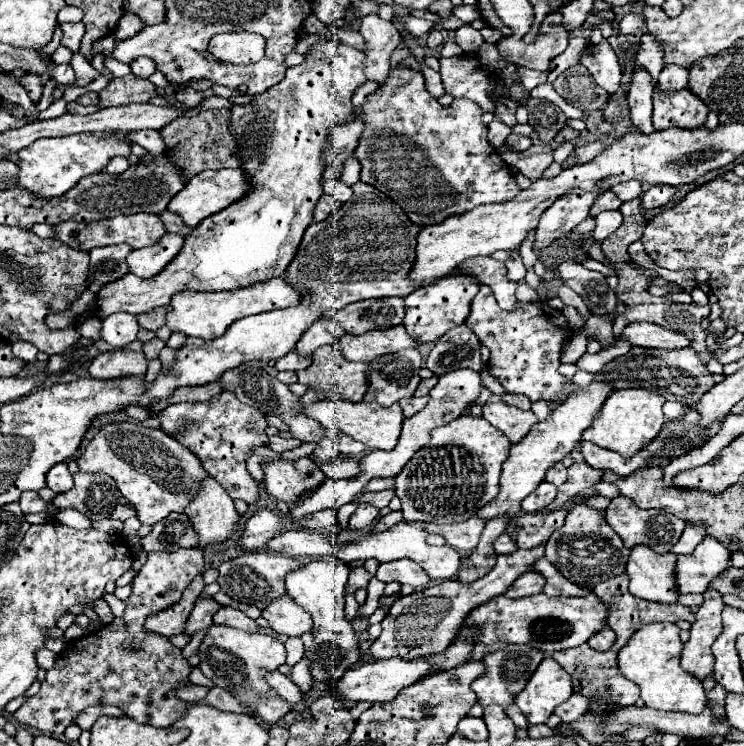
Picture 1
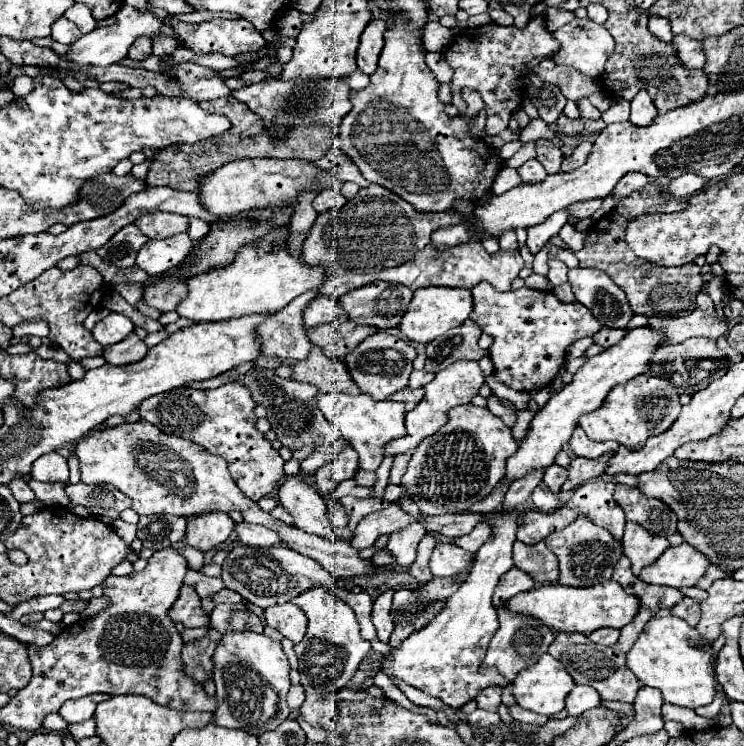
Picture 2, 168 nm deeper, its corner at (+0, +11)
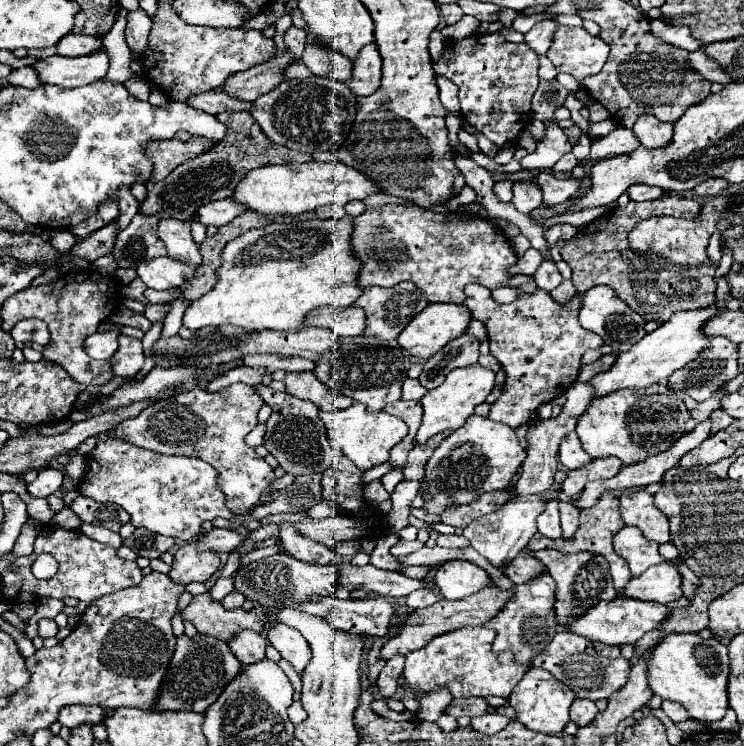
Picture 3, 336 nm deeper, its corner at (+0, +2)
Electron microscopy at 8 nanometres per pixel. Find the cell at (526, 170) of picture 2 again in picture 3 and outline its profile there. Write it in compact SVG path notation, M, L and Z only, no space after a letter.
M533 180L515 182L513 184L513 204L523 214L539 208L543 204L543 194L541 194L539 184L535 184Z

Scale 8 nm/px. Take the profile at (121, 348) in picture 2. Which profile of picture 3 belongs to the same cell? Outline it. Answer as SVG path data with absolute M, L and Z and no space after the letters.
M121 336L119 338L119 350L111 358L111 368L113 374L121 378L133 378L143 366L143 348L141 340L131 338L131 336Z

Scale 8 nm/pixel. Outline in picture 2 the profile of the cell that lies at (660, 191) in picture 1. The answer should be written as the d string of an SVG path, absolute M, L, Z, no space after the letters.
M681 175L679 179L673 179L665 189L675 197L689 197L689 195L695 195L697 191L703 191L705 185L707 185L705 177Z

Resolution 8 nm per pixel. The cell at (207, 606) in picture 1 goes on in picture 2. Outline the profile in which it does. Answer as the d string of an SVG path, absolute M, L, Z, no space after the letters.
M221 589L213 595L213 601L215 603L239 603L239 601L243 601L243 597L239 597L239 593L235 593L231 589Z

